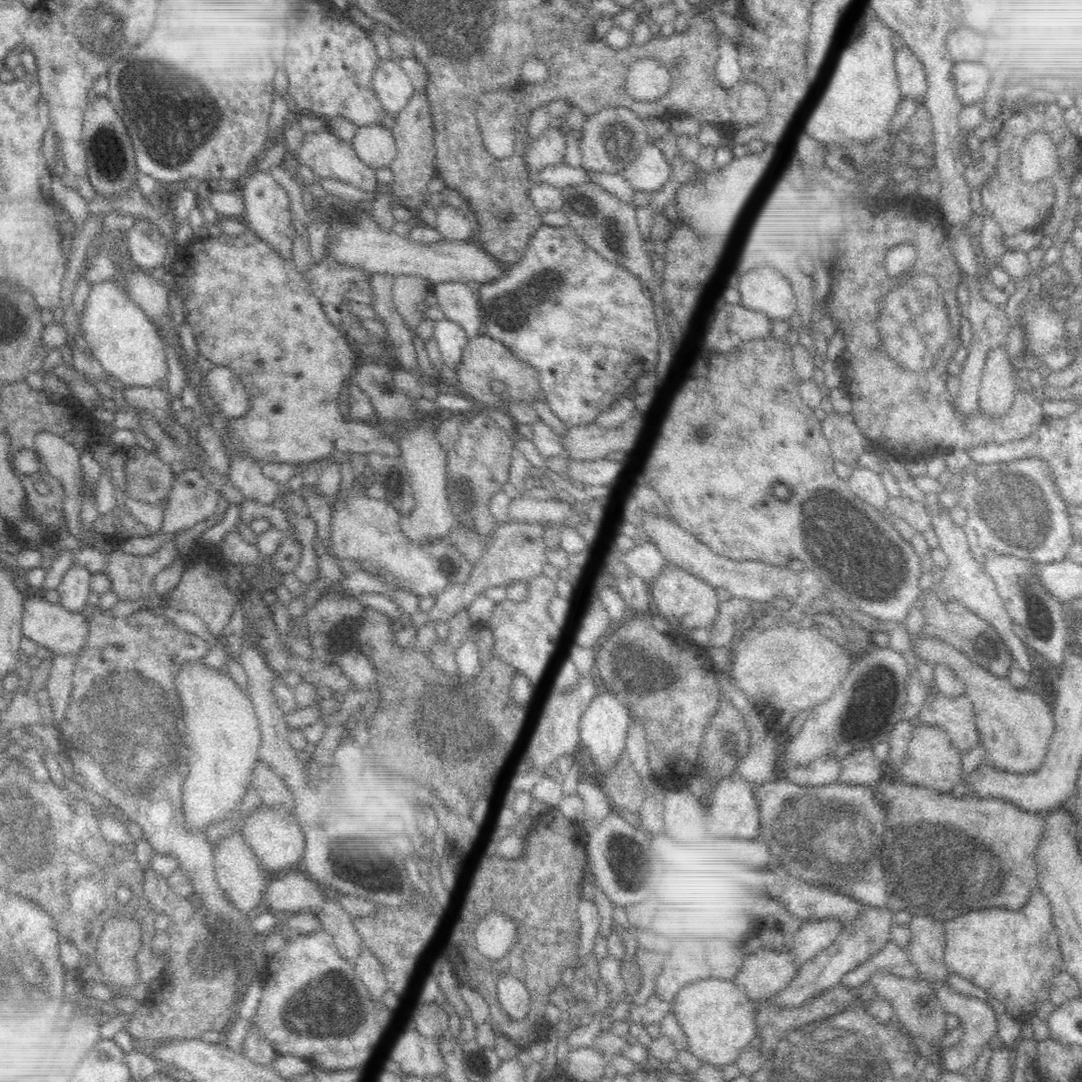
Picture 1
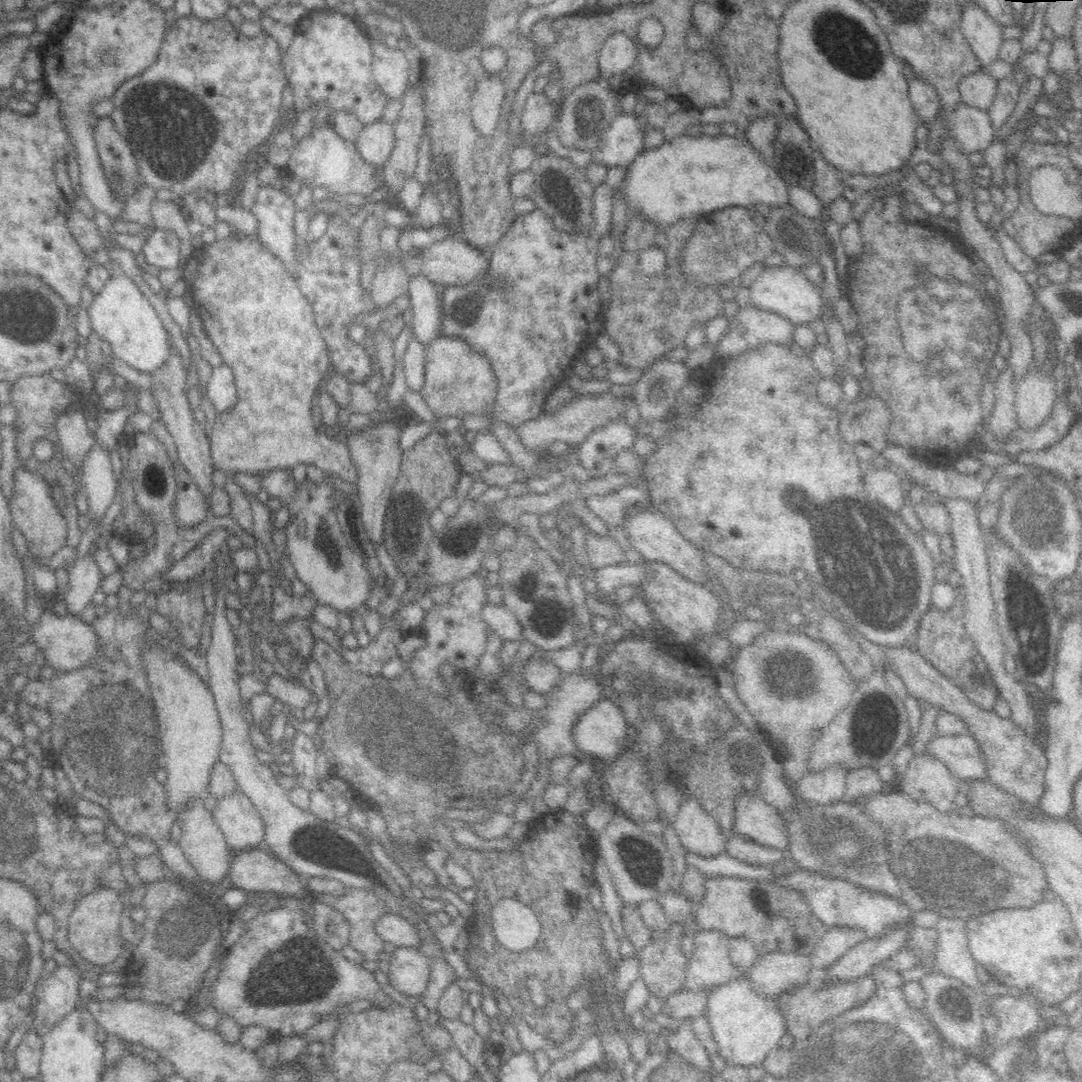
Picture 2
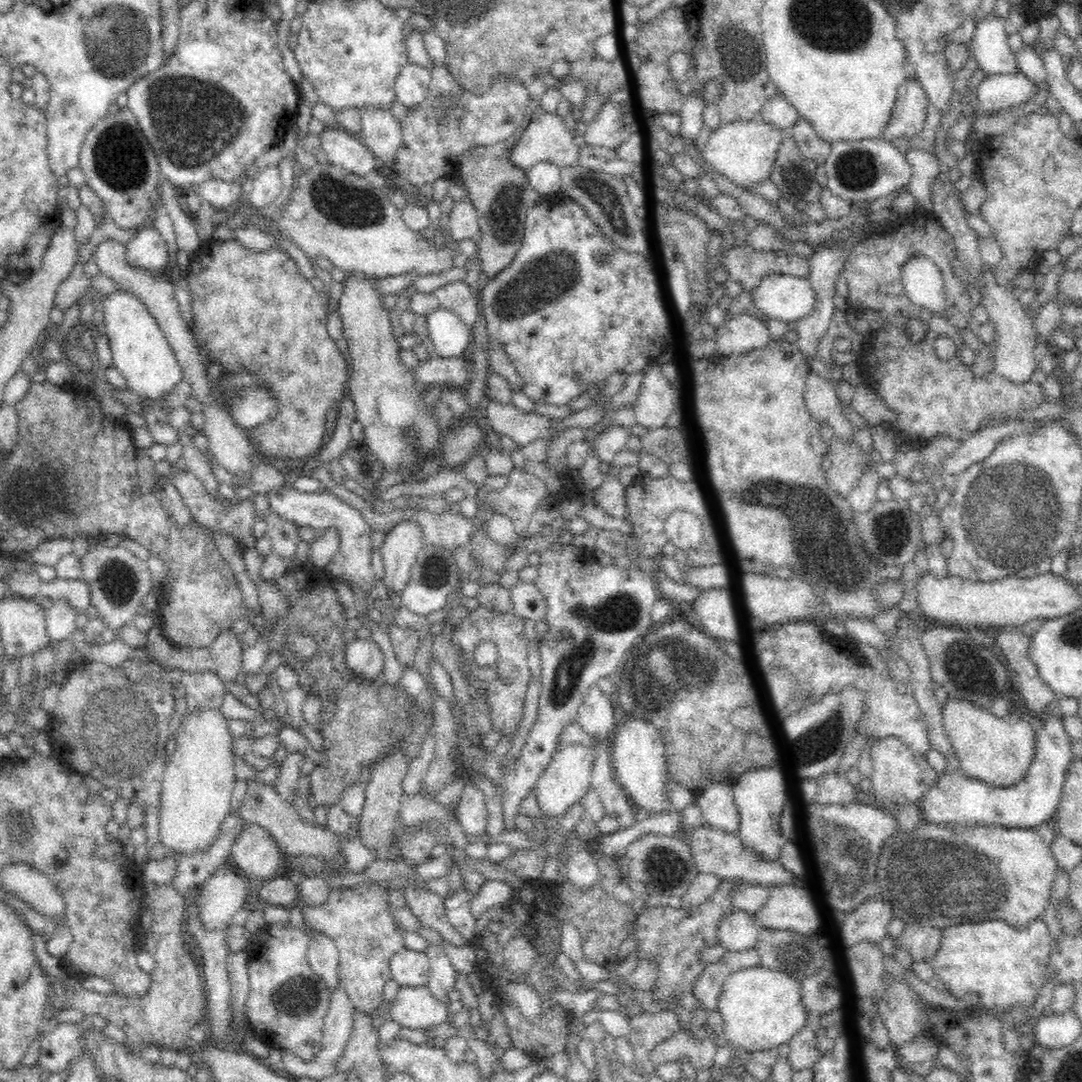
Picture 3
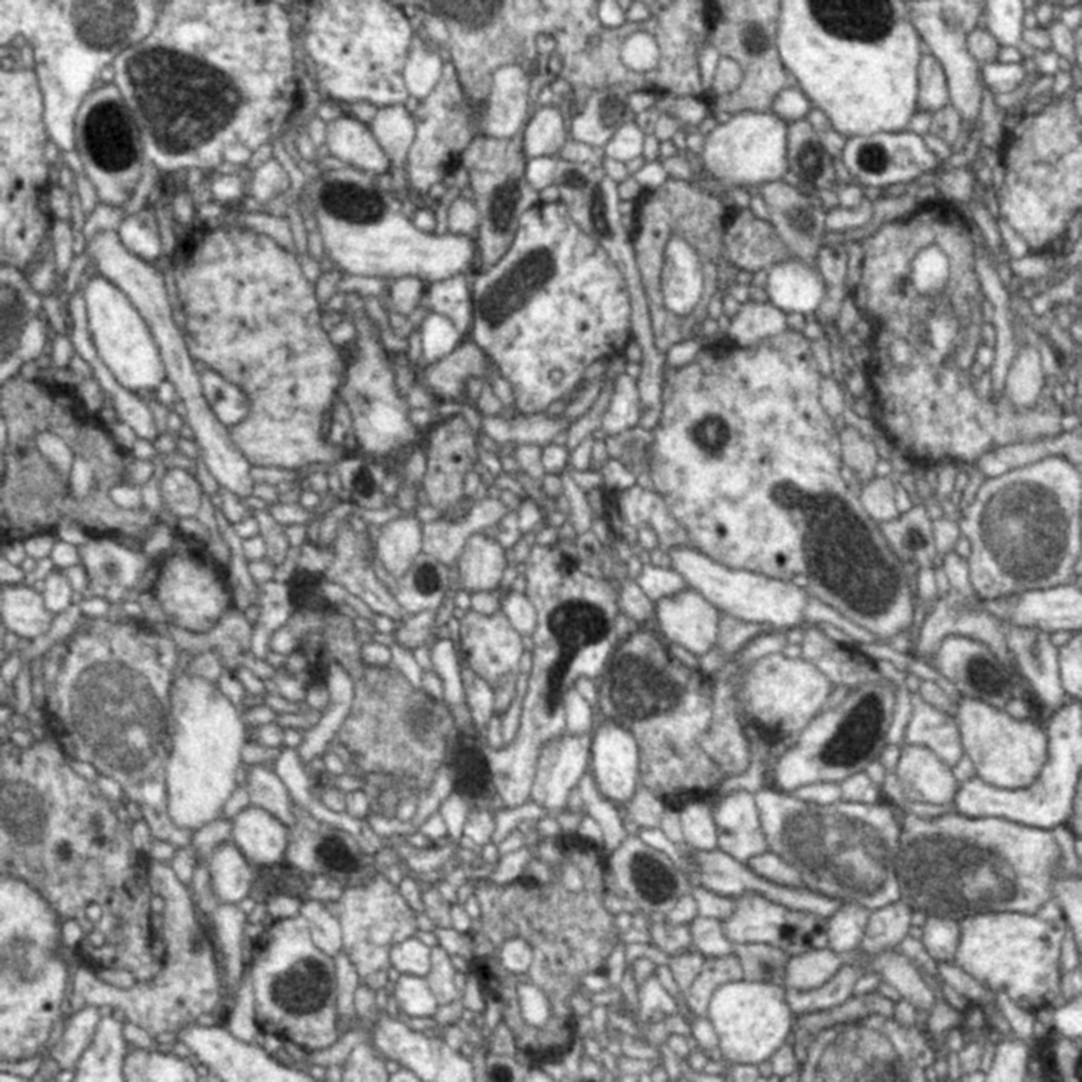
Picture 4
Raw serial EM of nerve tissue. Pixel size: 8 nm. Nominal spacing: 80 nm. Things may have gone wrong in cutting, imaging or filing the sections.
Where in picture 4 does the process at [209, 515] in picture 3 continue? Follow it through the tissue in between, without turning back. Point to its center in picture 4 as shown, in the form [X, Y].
[179, 490]

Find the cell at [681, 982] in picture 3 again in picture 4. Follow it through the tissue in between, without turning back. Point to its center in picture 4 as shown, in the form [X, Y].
[672, 941]

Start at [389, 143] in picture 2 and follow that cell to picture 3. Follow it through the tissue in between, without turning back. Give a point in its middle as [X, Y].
[380, 132]

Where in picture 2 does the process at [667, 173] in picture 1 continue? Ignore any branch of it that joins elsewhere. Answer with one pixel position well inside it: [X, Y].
[624, 143]

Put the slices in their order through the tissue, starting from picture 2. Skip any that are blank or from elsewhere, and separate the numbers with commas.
2, 1, 4, 3

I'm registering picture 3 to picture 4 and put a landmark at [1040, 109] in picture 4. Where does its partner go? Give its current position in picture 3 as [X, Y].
[1022, 123]

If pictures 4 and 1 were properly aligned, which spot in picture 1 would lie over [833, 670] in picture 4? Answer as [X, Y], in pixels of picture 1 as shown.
[840, 646]

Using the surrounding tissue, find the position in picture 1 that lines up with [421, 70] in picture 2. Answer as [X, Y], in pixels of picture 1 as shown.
[424, 83]

